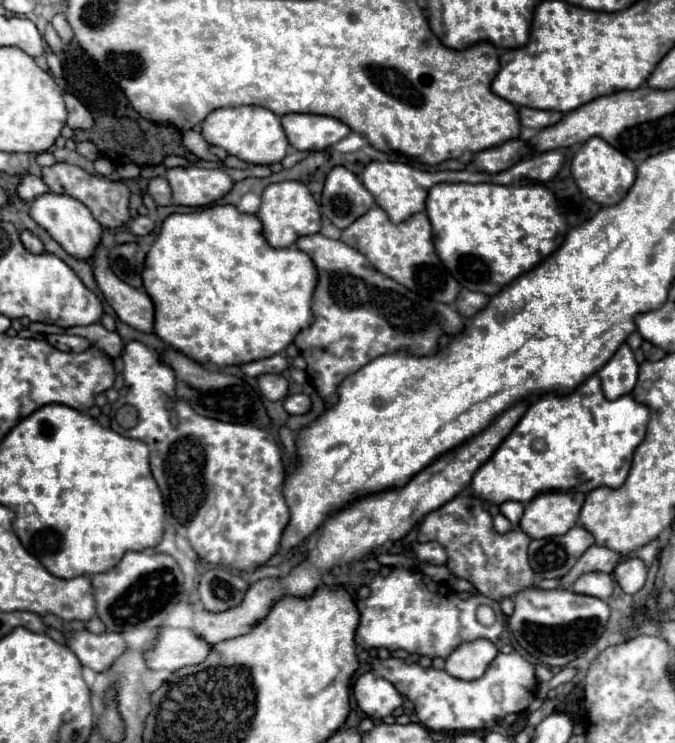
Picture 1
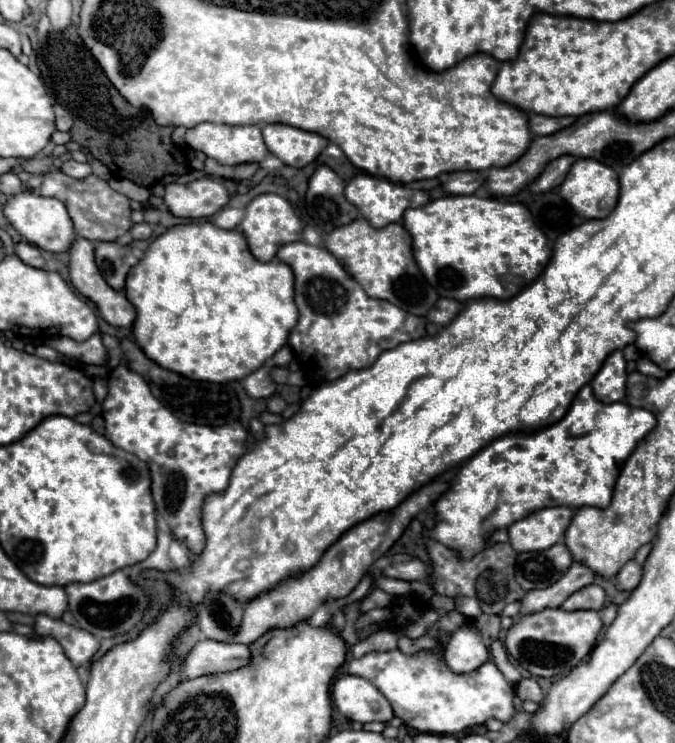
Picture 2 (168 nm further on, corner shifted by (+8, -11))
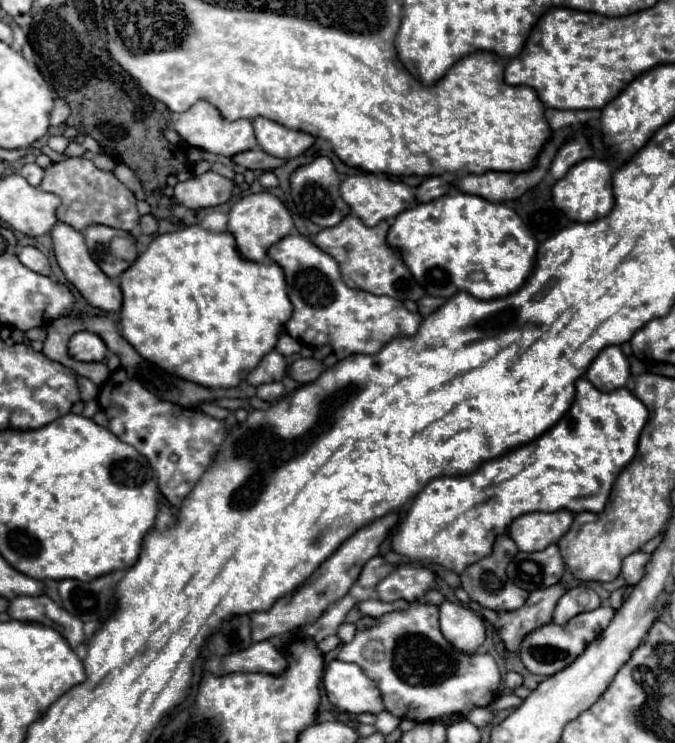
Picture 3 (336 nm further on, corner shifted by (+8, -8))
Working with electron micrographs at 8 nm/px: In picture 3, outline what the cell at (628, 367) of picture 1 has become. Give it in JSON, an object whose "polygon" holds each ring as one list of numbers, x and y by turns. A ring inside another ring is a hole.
{"polygon":[[620,346,604,348,598,354,598,360,594,360,590,364,586,378,602,392,612,392,612,390,624,388,630,378,630,366,628,366,628,360,622,354]]}

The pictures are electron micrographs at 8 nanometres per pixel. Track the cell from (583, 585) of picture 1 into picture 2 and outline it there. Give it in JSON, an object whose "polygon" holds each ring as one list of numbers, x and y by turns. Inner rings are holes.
{"polygon":[[588,585,580,591,576,591,574,595,570,595,564,603,562,609,564,611,580,611,580,609,602,609,606,603,606,595,604,589,600,585]]}

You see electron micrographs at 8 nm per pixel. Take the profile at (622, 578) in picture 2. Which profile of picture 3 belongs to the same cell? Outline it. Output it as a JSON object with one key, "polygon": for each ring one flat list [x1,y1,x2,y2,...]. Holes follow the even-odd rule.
{"polygon":[[634,552,628,558,624,558,622,562,622,578,626,580,628,586,634,586,640,582,642,574,644,574,644,566,650,560,650,554,644,552]]}

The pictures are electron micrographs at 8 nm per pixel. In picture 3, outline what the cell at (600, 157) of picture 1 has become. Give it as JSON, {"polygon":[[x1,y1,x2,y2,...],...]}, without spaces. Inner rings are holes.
{"polygon":[[586,158,574,164,570,172,554,184,552,200,574,222,590,222,598,220,598,216,606,216,606,212,610,212,610,208,614,206,610,166,598,158]]}

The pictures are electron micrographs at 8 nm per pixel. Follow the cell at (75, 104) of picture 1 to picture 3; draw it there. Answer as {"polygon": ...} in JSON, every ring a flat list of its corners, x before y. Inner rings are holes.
{"polygon":[[56,98,54,102,54,110,52,110,52,116,50,116,50,124,52,126,60,126,66,122,66,118,70,116,70,108,68,104,62,100,62,98]]}

